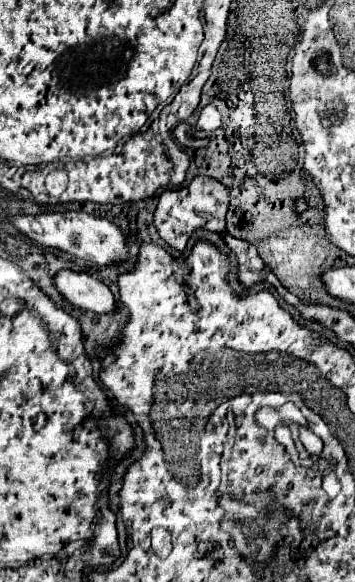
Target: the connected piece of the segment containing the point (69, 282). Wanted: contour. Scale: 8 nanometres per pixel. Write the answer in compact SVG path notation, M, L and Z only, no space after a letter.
M63 269L53 279L57 291L75 307L93 311L93 313L109 313L115 307L113 293L101 281L89 277L87 273L77 273L71 269Z

